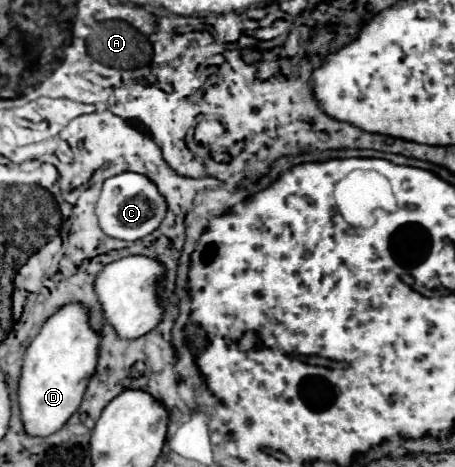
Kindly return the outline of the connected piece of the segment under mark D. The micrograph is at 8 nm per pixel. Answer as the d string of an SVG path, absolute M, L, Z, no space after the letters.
M77 303L65 305L45 321L25 351L17 385L17 403L27 435L47 437L59 431L77 411L93 367L97 365L97 343L99 335L89 327L87 309Z

